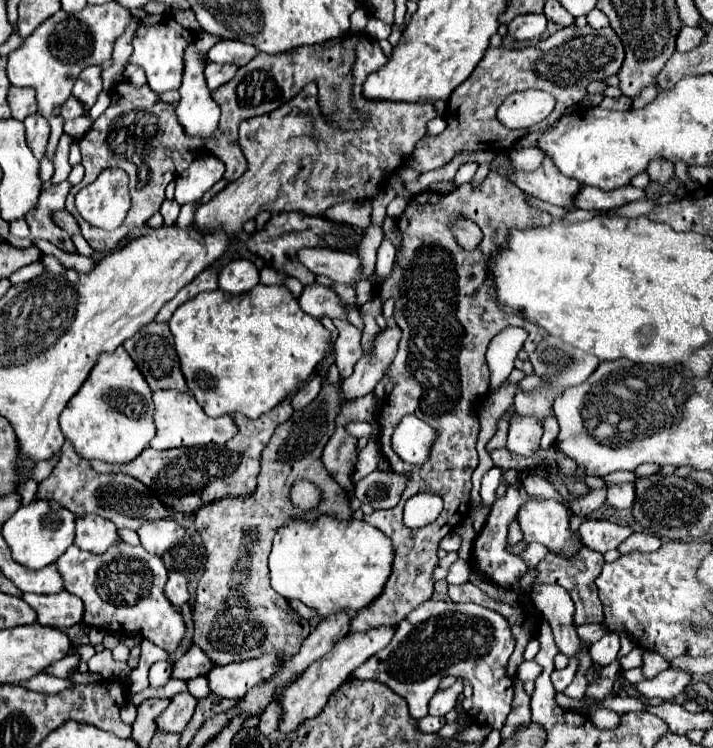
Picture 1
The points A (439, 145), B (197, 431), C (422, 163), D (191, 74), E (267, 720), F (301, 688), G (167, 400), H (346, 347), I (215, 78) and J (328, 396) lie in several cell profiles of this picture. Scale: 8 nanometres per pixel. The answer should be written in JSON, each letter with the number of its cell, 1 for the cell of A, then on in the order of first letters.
{"A":1,"B":2,"C":1,"D":3,"E":4,"F":5,"G":2,"H":6,"I":7,"J":8}

